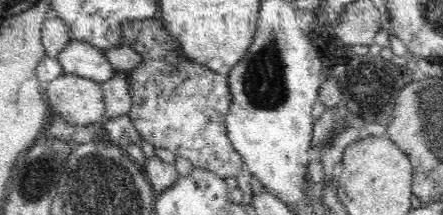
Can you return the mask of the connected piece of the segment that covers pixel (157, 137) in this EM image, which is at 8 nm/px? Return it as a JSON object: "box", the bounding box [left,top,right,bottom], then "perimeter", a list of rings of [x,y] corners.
{"box":[120,17,245,180],"perimeter":[[[155,17],[146,21],[124,22],[120,29],[122,44],[136,50],[142,58],[142,61],[133,70],[128,71],[127,75],[132,98],[132,108],[128,114],[143,140],[155,149],[169,150],[175,156],[183,157],[191,161],[195,167],[208,170],[223,180],[237,177],[245,169],[245,164],[228,138],[226,128],[226,115],[233,102],[228,77],[187,57],[164,22],[159,22]]]}

